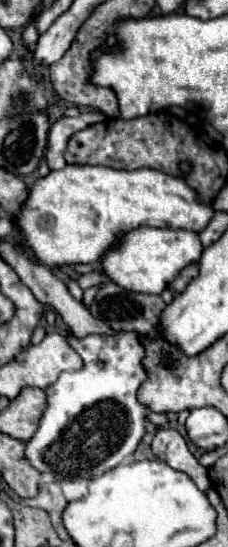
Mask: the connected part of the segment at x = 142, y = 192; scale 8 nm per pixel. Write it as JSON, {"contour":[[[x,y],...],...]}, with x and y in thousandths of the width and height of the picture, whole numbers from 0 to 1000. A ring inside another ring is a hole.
{"contour":[[[289,303],[149,333],[70,410],[184,483],[281,486],[439,479],[544,424],[605,413],[886,424],[930,395],[930,373],[895,373],[851,344],[702,311],[561,314],[474,303]]]}

